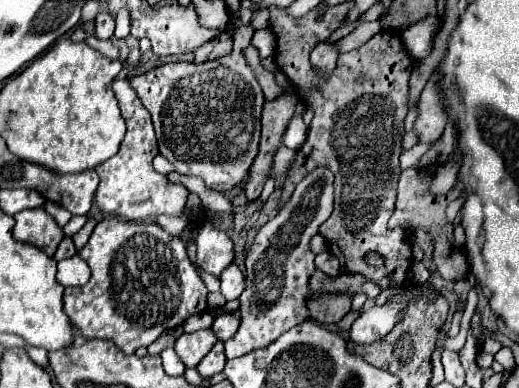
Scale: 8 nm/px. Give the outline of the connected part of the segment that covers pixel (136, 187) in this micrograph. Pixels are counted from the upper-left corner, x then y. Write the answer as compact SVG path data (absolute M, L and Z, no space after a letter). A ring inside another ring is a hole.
M116 79L112 83L112 91L126 121L126 135L118 153L96 167L96 173L100 175L100 185L96 191L98 207L104 213L116 215L124 221L146 221L156 215L182 215L188 189L180 183L172 183L166 175L160 175L152 167L152 159L158 155L158 145L150 113L144 109L140 97L126 79Z

